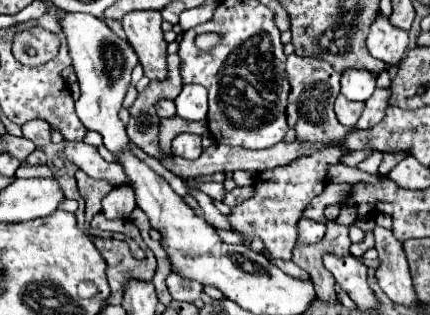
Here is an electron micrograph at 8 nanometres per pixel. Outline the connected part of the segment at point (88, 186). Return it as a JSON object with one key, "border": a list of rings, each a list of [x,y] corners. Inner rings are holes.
{"border":[[[77,170],[75,172],[75,178],[77,178],[77,184],[79,184],[79,192],[87,204],[87,210],[85,210],[85,216],[87,216],[87,222],[91,222],[91,218],[95,214],[101,212],[101,200],[107,196],[107,192],[111,192],[113,188],[109,186],[109,182],[103,182],[103,180],[93,180],[91,176],[85,176],[83,170]]]}

